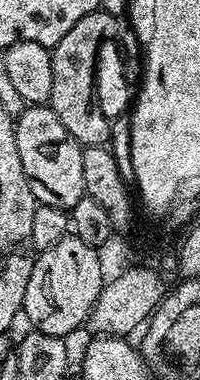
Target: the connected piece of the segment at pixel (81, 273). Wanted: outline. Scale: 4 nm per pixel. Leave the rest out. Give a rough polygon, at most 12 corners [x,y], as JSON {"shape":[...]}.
{"shape":[[68,234],[35,257],[22,315],[70,337],[105,283],[100,253]]}

